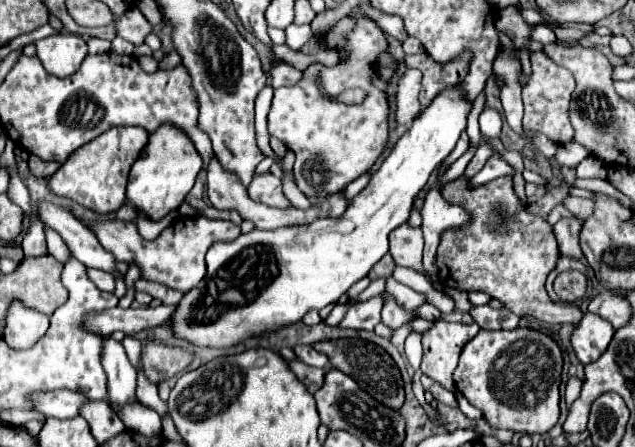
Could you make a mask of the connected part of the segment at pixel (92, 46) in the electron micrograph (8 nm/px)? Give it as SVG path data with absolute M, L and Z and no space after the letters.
M89 38L87 46L89 46L89 54L101 54L101 52L111 50L111 42L109 40L101 40L101 38Z

